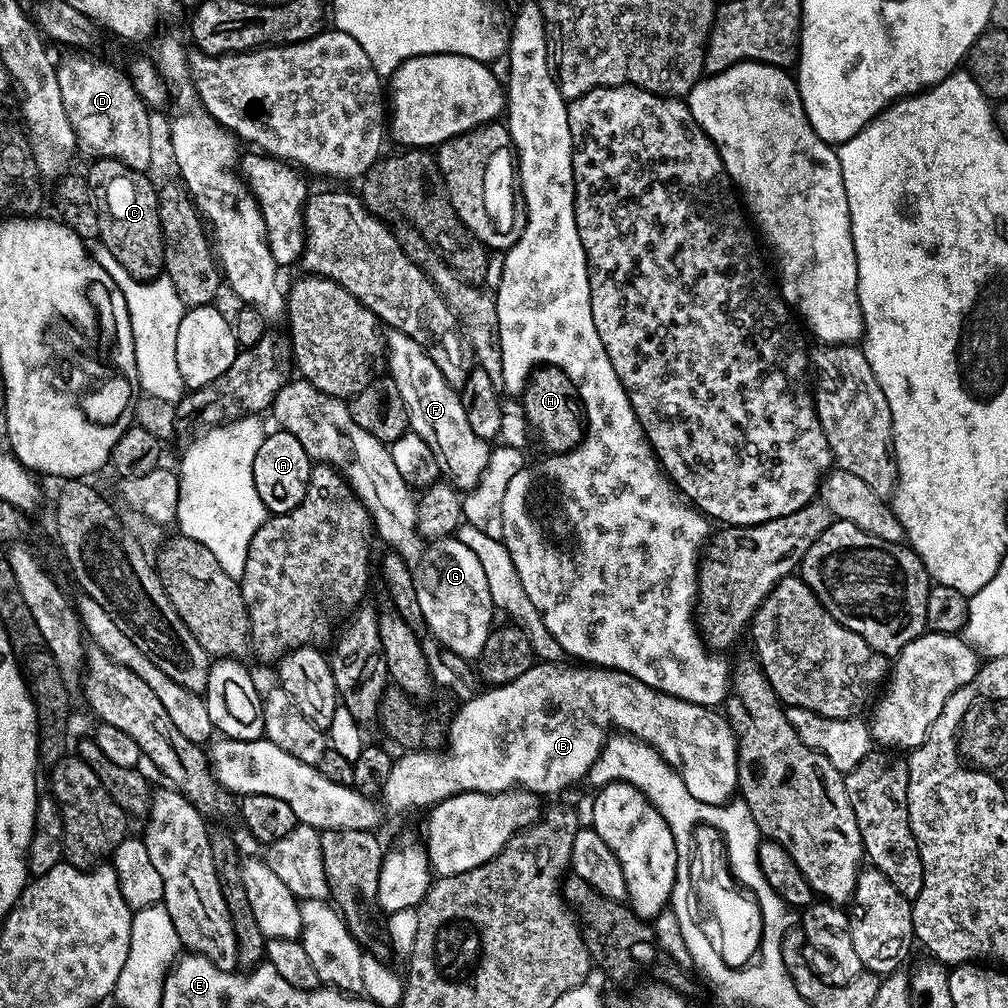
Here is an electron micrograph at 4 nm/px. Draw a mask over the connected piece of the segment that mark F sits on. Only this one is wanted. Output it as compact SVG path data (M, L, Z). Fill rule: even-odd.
M389 331L386 336L386 372L391 376L402 402L406 402L408 426L418 433L436 452L441 473L450 475L451 483L468 490L479 479L487 464L490 451L489 441L478 438L470 430L466 410L460 401L457 389L451 388L438 366L428 357L422 346L401 332ZM388 364L388 368L387 368Z

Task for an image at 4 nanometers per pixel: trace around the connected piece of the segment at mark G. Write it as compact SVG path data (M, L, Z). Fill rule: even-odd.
M303 378L289 379L270 407L271 414L276 415L276 420L283 431L294 434L298 442L306 450L306 454L313 461L321 464L330 464L340 471L340 475L347 480L348 485L356 491L356 497L366 506L372 515L372 527L375 535L380 536L388 543L410 566L410 574L414 574L414 590L418 590L418 606L422 606L424 628L432 631L445 645L447 651L462 657L466 662L475 661L482 654L482 646L486 646L486 638L494 630L492 614L494 607L490 596L489 583L486 582L485 571L478 555L474 554L468 546L464 546L457 538L436 538L426 543L425 537L416 527L417 497L414 489L405 482L402 474L398 474L398 466L394 466L391 447L383 444L374 434L362 430L354 418L350 418L347 403L339 396L331 396L318 390Z

